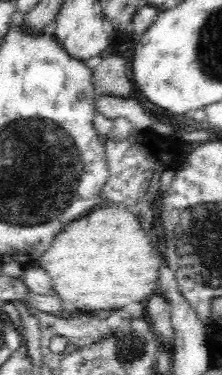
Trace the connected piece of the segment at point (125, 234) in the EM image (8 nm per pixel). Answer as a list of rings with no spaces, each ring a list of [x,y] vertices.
[[[109,206],[96,209],[80,220],[65,227],[51,244],[44,256],[36,263],[53,281],[55,295],[59,296],[65,306],[81,312],[107,313],[123,309],[128,304],[145,304],[158,290],[158,266],[160,261],[155,256],[152,240],[141,220],[121,206]]]

